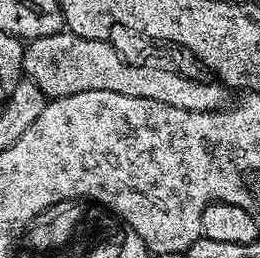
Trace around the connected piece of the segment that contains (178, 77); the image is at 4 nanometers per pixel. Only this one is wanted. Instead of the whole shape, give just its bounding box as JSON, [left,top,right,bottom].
[22,31,232,111]

